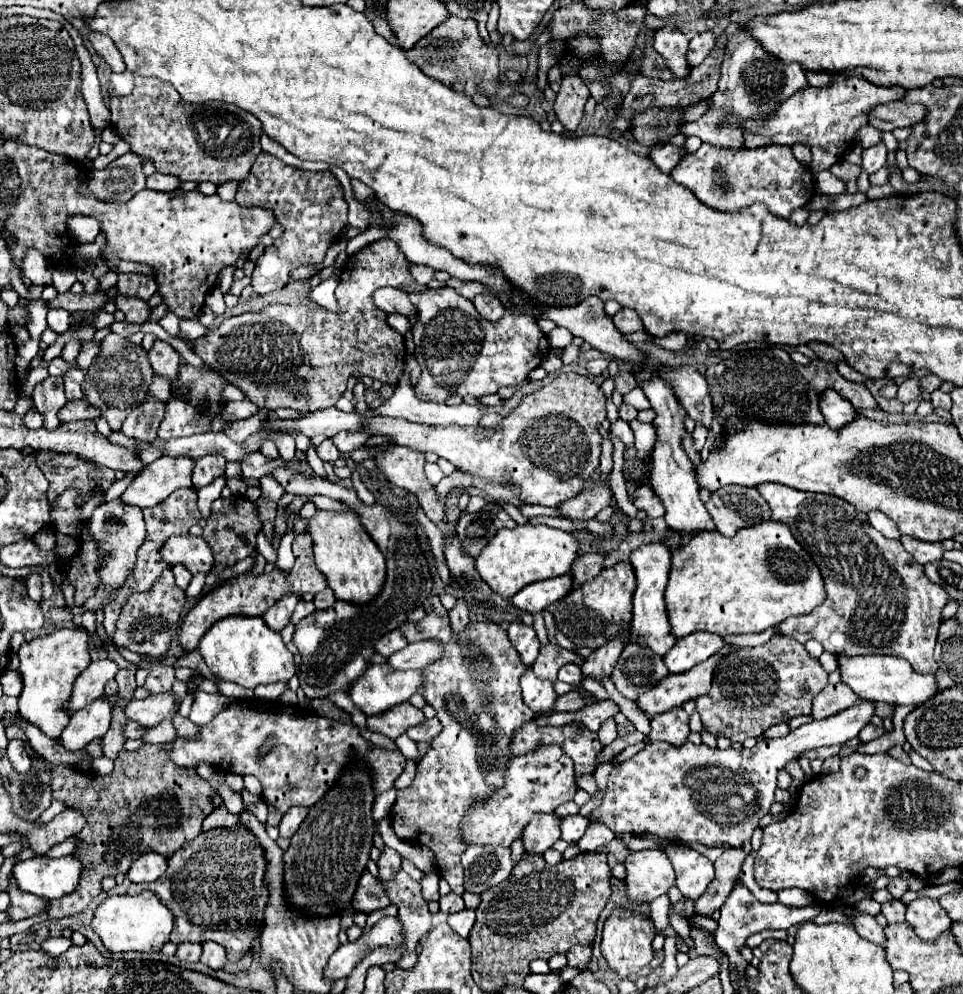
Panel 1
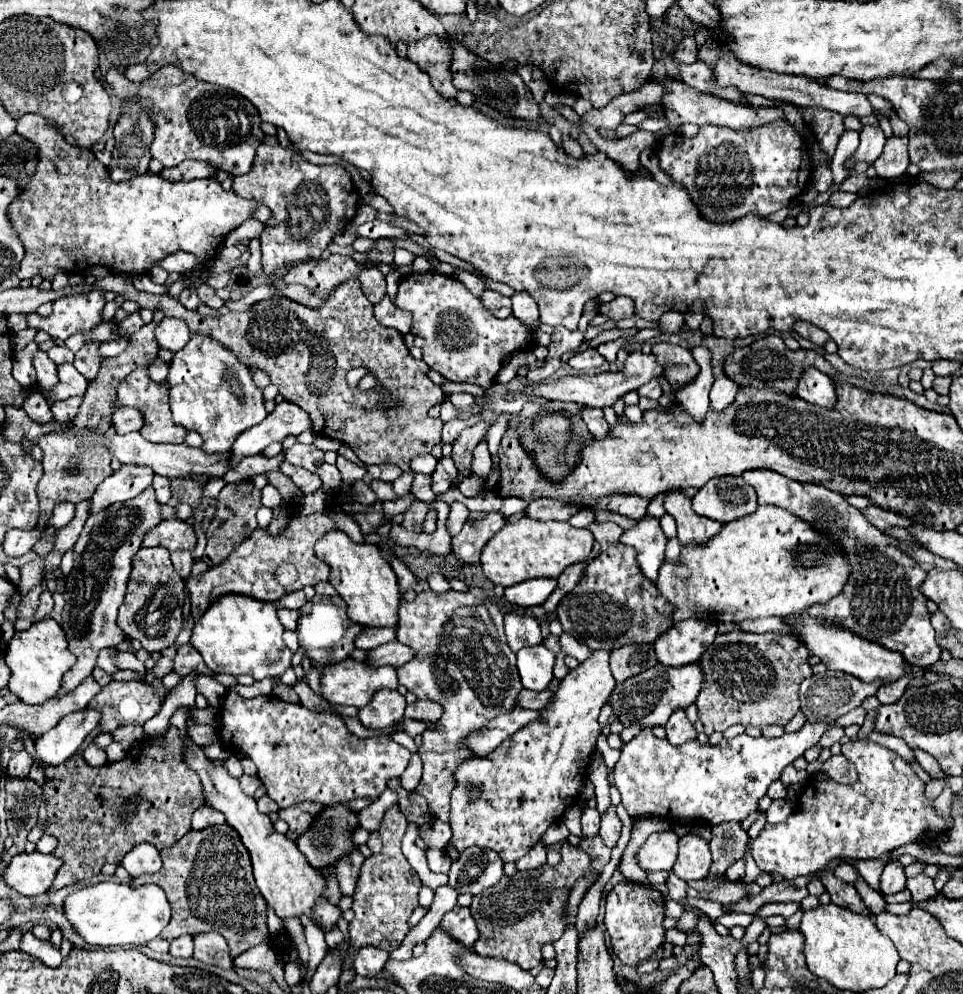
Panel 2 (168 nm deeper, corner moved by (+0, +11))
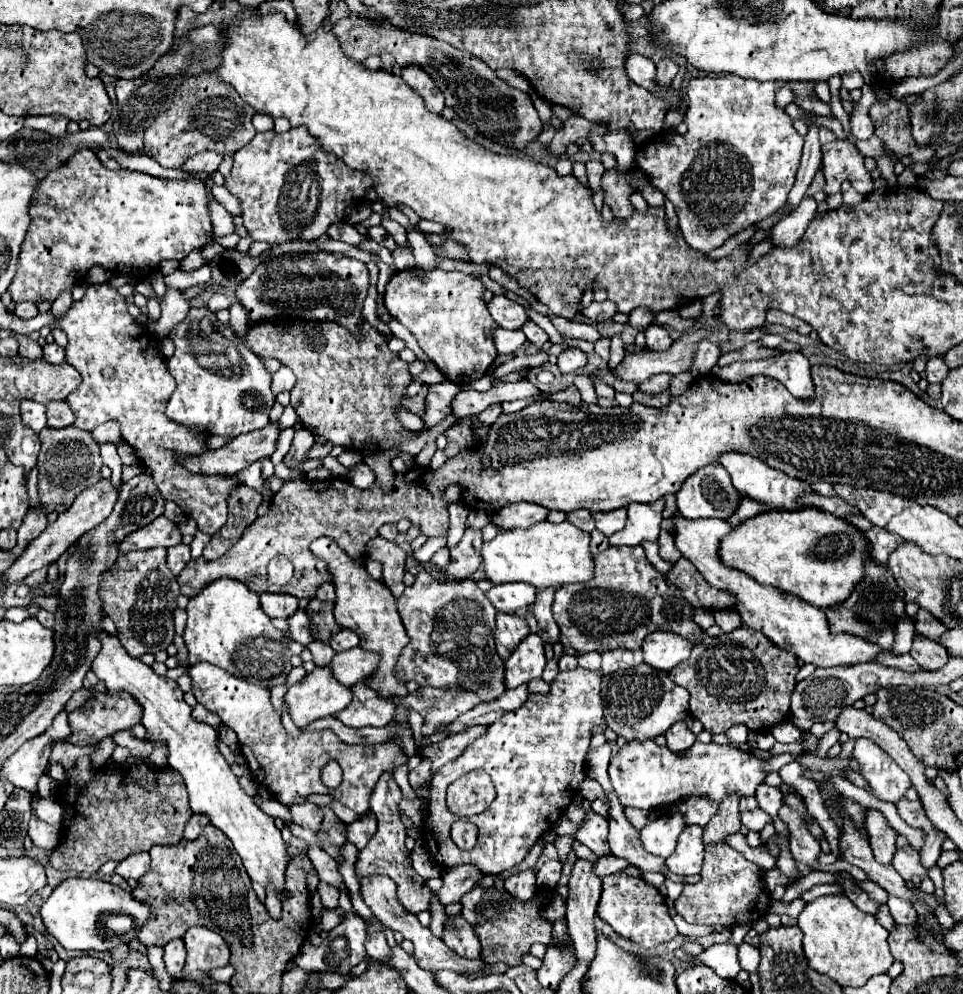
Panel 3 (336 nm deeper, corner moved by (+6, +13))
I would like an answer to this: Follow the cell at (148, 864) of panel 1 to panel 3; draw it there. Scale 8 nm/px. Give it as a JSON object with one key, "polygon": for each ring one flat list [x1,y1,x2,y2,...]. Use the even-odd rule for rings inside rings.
{"polygon":[[130,854,130,858,124,858,116,866,116,874,124,880,128,878,142,878,146,870,150,868,150,854]]}

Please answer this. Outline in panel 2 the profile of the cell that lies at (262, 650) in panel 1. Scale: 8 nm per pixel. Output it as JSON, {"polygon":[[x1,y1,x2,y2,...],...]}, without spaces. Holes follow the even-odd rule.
{"polygon":[[224,596,224,600,216,600,216,604,212,604,208,612,204,612,200,622,196,622,190,642,202,654,210,670,232,674,232,676,252,674,256,680,262,680,270,676,280,676,292,662,292,650,284,644,282,634,284,634,284,626,276,616,276,604,248,600,248,596]]}

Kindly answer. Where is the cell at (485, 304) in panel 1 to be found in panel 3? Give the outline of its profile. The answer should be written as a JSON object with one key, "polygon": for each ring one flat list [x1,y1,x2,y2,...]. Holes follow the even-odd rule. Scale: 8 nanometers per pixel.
{"polygon":[[494,296,488,304,488,310,492,314,492,320,506,330,520,330,528,320,526,310,520,304,508,300,506,296]]}

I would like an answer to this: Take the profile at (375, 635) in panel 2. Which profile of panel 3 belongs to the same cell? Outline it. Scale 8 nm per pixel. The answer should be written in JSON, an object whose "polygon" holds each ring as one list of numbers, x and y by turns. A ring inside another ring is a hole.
{"polygon":[[340,630,336,634,332,634,330,638,330,646,336,650,336,652,344,652,344,650,350,650,354,646,358,646,360,638,358,634,354,634,352,630]]}

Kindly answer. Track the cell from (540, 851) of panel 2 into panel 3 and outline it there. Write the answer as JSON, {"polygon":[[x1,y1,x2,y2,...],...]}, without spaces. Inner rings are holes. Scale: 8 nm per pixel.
{"polygon":[[524,870,520,874,514,874,506,880,506,892,514,896,518,902,528,902,536,894,536,874,534,870]]}

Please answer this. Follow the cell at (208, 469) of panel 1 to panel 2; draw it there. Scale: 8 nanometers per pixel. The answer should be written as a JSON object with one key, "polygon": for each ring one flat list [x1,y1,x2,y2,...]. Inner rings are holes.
{"polygon":[[192,334,190,342,180,352,174,354,174,358,170,362,170,372,166,378,166,382,170,384,170,410,172,410,174,424,180,424,186,430,198,432,204,440,204,444,200,448,208,454,218,454,218,452,230,450,232,440,240,432,244,432,246,428,250,428,254,424,260,424,266,418,262,390,252,384,250,374,252,372,248,370,248,366,240,364,236,360,236,356,232,356,232,352,228,352,228,348,220,348,220,344,216,344,216,340,212,340,208,336]]}

